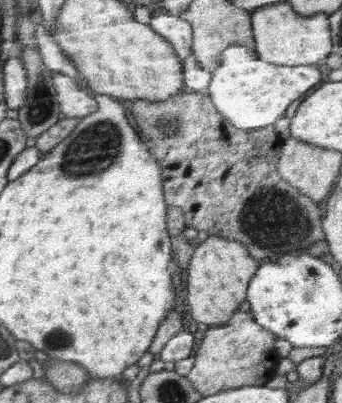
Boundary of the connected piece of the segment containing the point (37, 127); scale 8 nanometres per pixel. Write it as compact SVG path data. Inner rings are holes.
M22 46L24 64L30 80L28 100L18 110L19 119L29 137L43 136L64 118L55 86L55 72L51 71L39 47Z

